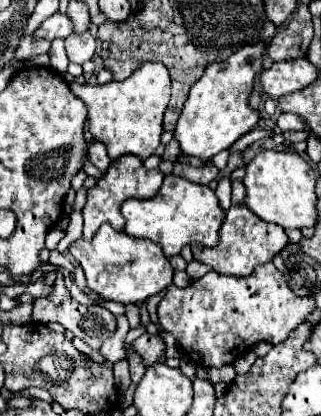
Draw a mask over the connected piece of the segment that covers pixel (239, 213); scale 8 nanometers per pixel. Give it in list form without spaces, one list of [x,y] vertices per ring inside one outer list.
[[[232,181],[232,207],[226,213],[226,219],[220,227],[220,241],[216,247],[208,249],[208,247],[200,247],[200,245],[192,245],[192,253],[194,259],[200,263],[210,265],[214,271],[222,273],[222,275],[236,275],[236,277],[248,277],[252,275],[252,271],[258,265],[264,265],[268,261],[272,261],[272,257],[284,249],[284,245],[288,245],[288,237],[284,233],[282,227],[278,225],[270,225],[266,221],[262,221],[260,217],[256,217],[246,205],[244,205],[244,195],[246,189],[242,185],[242,181]]]

